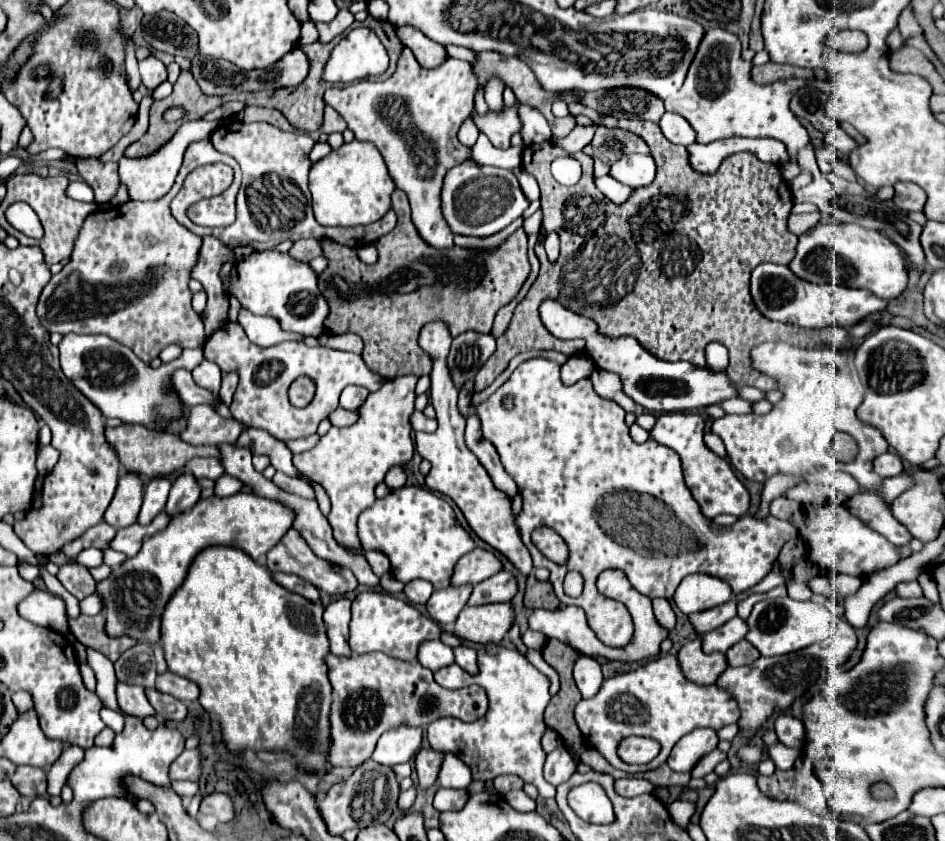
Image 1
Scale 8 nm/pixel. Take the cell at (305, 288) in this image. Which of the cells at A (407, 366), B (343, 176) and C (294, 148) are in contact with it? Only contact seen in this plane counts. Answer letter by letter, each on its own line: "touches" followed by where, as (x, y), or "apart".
A: touches (323, 297)
B: apart
C: touches (264, 249)

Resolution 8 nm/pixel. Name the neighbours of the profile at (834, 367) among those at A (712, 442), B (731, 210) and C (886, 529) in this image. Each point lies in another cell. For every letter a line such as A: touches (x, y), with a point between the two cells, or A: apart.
A: touches (722, 440)
B: touches (761, 370)
C: touches (872, 491)

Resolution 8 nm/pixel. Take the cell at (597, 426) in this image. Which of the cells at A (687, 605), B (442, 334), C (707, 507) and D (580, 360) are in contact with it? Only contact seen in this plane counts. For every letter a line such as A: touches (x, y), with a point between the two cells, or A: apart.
A: touches (706, 574)
B: touches (523, 542)
C: touches (683, 476)
D: touches (571, 384)

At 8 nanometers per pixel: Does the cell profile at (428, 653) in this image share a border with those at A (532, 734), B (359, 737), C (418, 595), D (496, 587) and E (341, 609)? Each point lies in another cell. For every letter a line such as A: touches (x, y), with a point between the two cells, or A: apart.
A: touches (444, 666)
B: touches (425, 666)
C: apart
D: apart
E: apart

